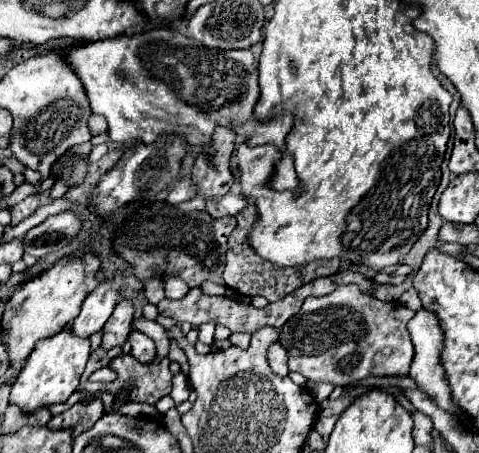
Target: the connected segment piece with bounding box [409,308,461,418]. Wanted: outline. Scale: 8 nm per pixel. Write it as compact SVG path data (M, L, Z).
M421 308L415 312L415 316L411 318L409 322L409 332L411 332L411 340L413 340L413 346L415 346L415 358L413 358L413 364L411 364L411 376L413 380L419 384L419 388L433 396L437 400L437 404L447 410L449 414L453 414L455 418L461 416L461 410L459 406L453 402L453 396L451 396L451 388L449 388L449 380L447 380L447 374L443 370L443 362L441 362L441 352L443 352L443 330L441 330L441 324L437 320L437 314Z

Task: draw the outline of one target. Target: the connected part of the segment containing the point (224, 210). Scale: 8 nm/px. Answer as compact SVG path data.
M233 184L233 188L229 190L231 194L225 194L221 200L217 200L217 204L209 204L209 214L213 218L235 216L247 204L247 198L239 190L239 184Z

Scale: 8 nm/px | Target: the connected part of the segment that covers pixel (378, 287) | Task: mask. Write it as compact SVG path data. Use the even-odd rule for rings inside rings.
M408 277L402 284L393 285L393 284L377 284L373 282L373 296L379 298L379 300L399 300L401 294L410 289L413 285L412 278Z

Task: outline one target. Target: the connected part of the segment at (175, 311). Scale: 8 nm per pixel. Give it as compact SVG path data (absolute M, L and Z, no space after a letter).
M337 272L337 274L331 274L331 276L325 276L325 278L315 278L311 280L309 284L297 288L295 292L287 294L283 300L277 300L277 302L271 302L267 304L265 308L255 308L251 304L245 304L245 302L239 302L239 300L233 300L233 298L227 298L227 296L205 296L201 292L201 288L191 288L183 298L179 300L161 300L157 304L157 310L159 314L163 316L169 316L173 318L177 324L183 324L183 322L189 322L193 328L205 324L205 322L217 322L217 324L223 324L227 326L231 332L253 332L253 328L261 328L261 326L275 326L275 328L281 328L285 324L285 320L289 320L289 316L297 314L303 300L307 296L325 296L329 292L333 292L335 288L343 286L343 284L349 284L349 282L355 282L363 292L371 292L371 280L363 278L363 274L359 272Z

